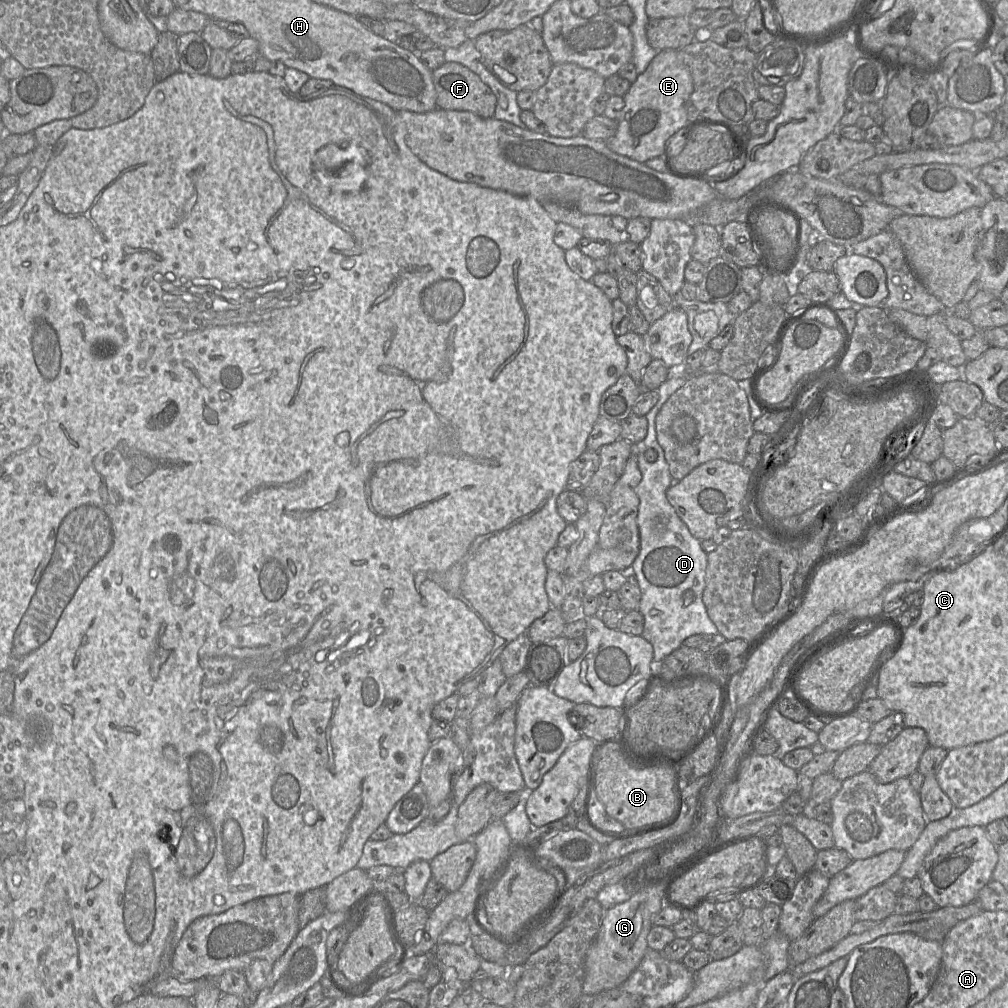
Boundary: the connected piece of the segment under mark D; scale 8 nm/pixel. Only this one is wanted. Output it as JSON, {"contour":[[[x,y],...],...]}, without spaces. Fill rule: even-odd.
{"contour":[[[685,366],[669,368],[668,378],[656,389],[656,404],[645,415],[648,421],[647,435],[641,445],[635,445],[635,455],[641,472],[641,481],[635,487],[639,497],[637,524],[640,549],[629,573],[635,576],[639,584],[641,599],[638,611],[644,617],[641,636],[652,644],[653,661],[656,665],[661,664],[669,654],[681,647],[689,636],[719,633],[702,600],[706,585],[707,553],[702,549],[701,541],[692,536],[666,498],[666,491],[673,484],[673,478],[664,451],[657,441],[655,427],[656,416],[663,404],[690,378],[692,376],[686,375]],[[646,448],[656,451],[657,459],[654,462],[645,459],[643,451]]]}

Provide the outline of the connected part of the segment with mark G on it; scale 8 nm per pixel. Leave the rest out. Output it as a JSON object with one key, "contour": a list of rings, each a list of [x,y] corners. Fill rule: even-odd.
{"contour":[[[651,881],[645,888],[635,890],[631,898],[606,910],[600,930],[587,951],[583,994],[594,995],[621,985],[637,969],[648,950],[647,936],[652,916],[665,905],[665,882]]]}

